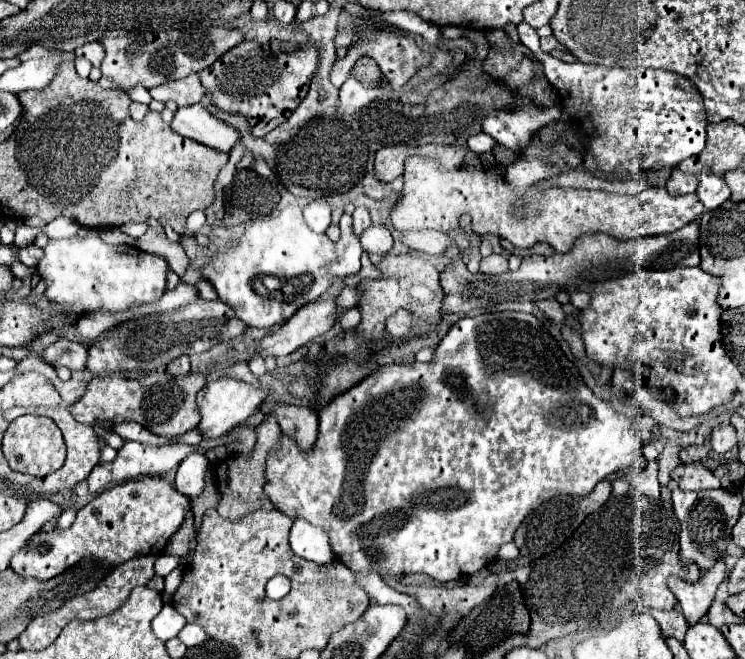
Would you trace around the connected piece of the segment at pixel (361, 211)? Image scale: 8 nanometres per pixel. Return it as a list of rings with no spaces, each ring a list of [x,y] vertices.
[[[363,206],[355,208],[355,212],[353,212],[353,232],[359,236],[359,234],[361,234],[365,228],[369,228],[369,226],[371,226],[369,210],[363,208]]]

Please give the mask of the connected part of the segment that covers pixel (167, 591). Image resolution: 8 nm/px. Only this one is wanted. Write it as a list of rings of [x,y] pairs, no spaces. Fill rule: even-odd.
[[[175,568],[167,578],[165,578],[165,588],[163,588],[163,596],[173,596],[175,590],[179,588],[179,582],[181,582],[181,576],[183,576],[183,570],[181,568]]]

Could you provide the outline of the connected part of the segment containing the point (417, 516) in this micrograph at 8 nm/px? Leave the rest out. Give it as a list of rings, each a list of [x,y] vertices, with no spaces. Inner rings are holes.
[[[495,312],[475,318],[459,320],[437,346],[429,364],[387,364],[367,376],[355,388],[337,396],[335,402],[323,406],[319,412],[319,438],[311,452],[301,452],[293,440],[281,436],[281,448],[271,452],[267,460],[265,494],[289,518],[305,518],[321,526],[329,538],[333,554],[349,570],[357,574],[377,572],[389,574],[427,574],[433,580],[449,582],[459,576],[469,576],[497,558],[501,544],[513,540],[515,530],[523,518],[557,494],[589,494],[609,474],[631,466],[641,456],[641,440],[637,438],[637,424],[633,418],[619,414],[611,402],[595,396],[583,382],[577,366],[563,354],[557,340],[543,328],[543,324],[525,312]]]

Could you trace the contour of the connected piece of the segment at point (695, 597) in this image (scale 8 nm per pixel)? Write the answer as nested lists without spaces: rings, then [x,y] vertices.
[[[717,562],[713,568],[703,572],[703,576],[695,584],[683,580],[681,576],[671,576],[667,586],[675,594],[689,626],[697,624],[707,614],[719,584],[725,582],[727,576],[729,576],[729,566],[725,562]]]

